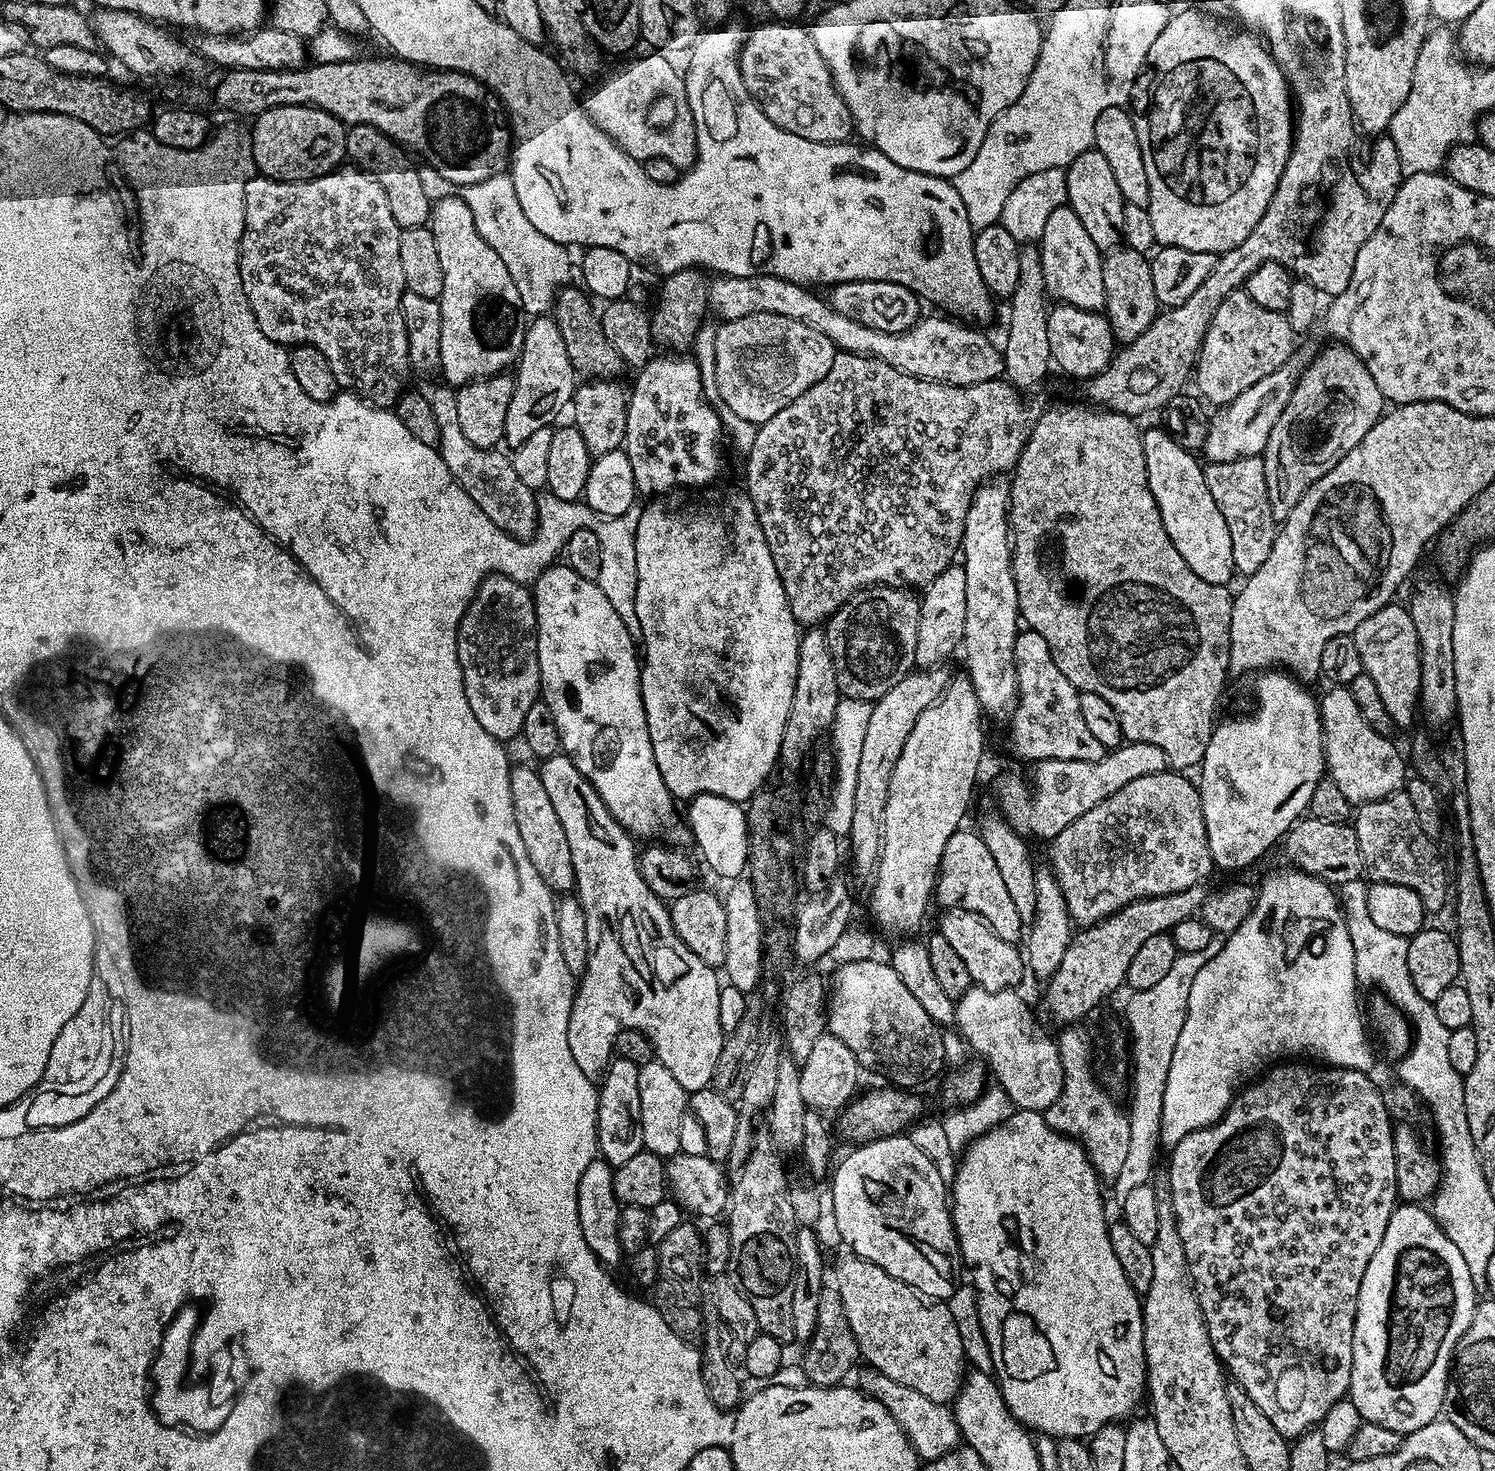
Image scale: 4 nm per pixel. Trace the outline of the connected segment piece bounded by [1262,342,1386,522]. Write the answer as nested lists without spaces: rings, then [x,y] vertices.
[[[1332,342],[1329,345],[1329,348],[1324,348],[1321,352],[1317,351],[1312,357],[1311,364],[1301,372],[1294,386],[1294,394],[1290,394],[1290,402],[1286,402],[1286,410],[1282,410],[1282,418],[1278,418],[1278,422],[1274,422],[1274,430],[1270,430],[1270,438],[1266,438],[1266,446],[1262,453],[1266,466],[1266,490],[1270,494],[1270,510],[1278,522],[1284,521],[1290,514],[1290,510],[1294,510],[1294,506],[1298,506],[1298,498],[1302,498],[1302,494],[1306,494],[1306,490],[1310,490],[1310,486],[1314,486],[1314,482],[1318,482],[1318,478],[1330,474],[1330,470],[1334,470],[1334,466],[1338,466],[1338,462],[1342,462],[1342,458],[1346,458],[1346,454],[1350,454],[1350,450],[1354,450],[1354,446],[1358,446],[1358,442],[1362,442],[1362,438],[1366,438],[1366,434],[1380,421],[1386,411],[1386,401],[1382,390],[1378,390],[1378,382],[1374,382],[1370,370],[1366,370],[1362,358],[1358,358],[1358,354],[1354,354],[1347,346],[1339,342]]]

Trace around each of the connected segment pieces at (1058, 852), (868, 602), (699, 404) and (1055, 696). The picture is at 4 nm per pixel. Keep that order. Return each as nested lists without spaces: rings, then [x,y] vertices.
[[[1165,770],[1158,774],[1146,774],[1142,778],[1134,778],[1134,782],[1130,782],[1129,785],[1122,786],[1122,790],[1110,794],[1110,798],[1106,798],[1106,802],[1098,802],[1098,806],[1094,806],[1094,810],[1086,810],[1086,814],[1082,814],[1074,822],[1070,822],[1070,826],[1066,826],[1066,830],[1062,830],[1050,842],[1050,848],[1052,848],[1050,870],[1056,875],[1058,886],[1066,898],[1068,913],[1072,915],[1072,919],[1077,925],[1097,924],[1098,921],[1105,920],[1110,914],[1122,910],[1136,900],[1154,898],[1162,894],[1174,894],[1178,890],[1186,890],[1195,884],[1204,884],[1207,881],[1207,876],[1214,872],[1212,854],[1206,836],[1206,818],[1202,814],[1200,789],[1193,781],[1191,784],[1184,776],[1187,775],[1181,774],[1176,770]]]
[[[873,586],[854,593],[828,617],[823,634],[834,658],[841,697],[875,702],[916,668],[914,646],[918,646],[919,613],[920,596],[915,591]]]
[[[660,354],[664,356],[653,355],[643,368],[635,373],[636,381],[630,384],[630,395],[628,397],[628,417],[626,418],[626,434],[622,445],[624,453],[630,458],[630,467],[634,469],[634,482],[636,491],[644,498],[660,498],[673,490],[684,490],[680,488],[700,488],[707,489],[720,476],[720,471],[724,468],[724,460],[720,457],[720,434],[722,435],[722,417],[708,405],[709,397],[703,390],[705,373],[700,372],[701,365],[688,354]]]
[[[1031,630],[1017,631],[1014,642],[1014,662],[1016,663],[1016,677],[1018,678],[1019,693],[1016,703],[1011,709],[1012,721],[1008,724],[1008,744],[1016,756],[1024,760],[1039,762],[1042,760],[1077,760],[1078,762],[1098,762],[1106,755],[1102,742],[1098,742],[1091,736],[1090,730],[1086,730],[1086,722],[1082,718],[1082,710],[1078,710],[1078,698],[1080,692],[1058,670],[1058,662],[1050,654],[1050,646],[1046,646],[1046,638],[1042,634]]]

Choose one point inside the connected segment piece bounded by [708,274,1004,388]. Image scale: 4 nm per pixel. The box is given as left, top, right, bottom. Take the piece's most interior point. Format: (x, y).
(934, 349)

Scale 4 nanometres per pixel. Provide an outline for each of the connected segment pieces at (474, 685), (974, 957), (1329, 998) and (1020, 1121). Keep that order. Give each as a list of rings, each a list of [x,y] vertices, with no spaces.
[[[487,576],[485,580],[479,581],[478,590],[471,597],[466,614],[460,623],[458,630],[458,638],[456,645],[458,646],[458,662],[462,666],[462,678],[466,686],[466,698],[468,699],[466,707],[474,710],[474,718],[478,718],[478,722],[482,725],[482,730],[486,730],[486,734],[490,734],[493,738],[501,742],[509,742],[521,735],[523,723],[526,714],[529,713],[530,706],[533,706],[536,700],[541,699],[540,691],[540,667],[538,666],[538,638],[536,637],[536,604],[532,600],[532,593],[521,581],[504,576]]]
[[[949,908],[941,911],[938,935],[946,938],[950,946],[962,957],[966,970],[970,970],[973,985],[985,988],[989,992],[1006,991],[1016,986],[1020,975],[1025,975],[1026,960],[1016,944],[1006,942],[994,934],[990,925],[976,912],[968,912],[965,908]]]
[[[1283,867],[1277,872],[1270,873],[1261,884],[1258,884],[1256,901],[1246,922],[1242,922],[1242,926],[1238,926],[1238,930],[1227,933],[1218,954],[1214,954],[1214,958],[1210,958],[1210,962],[1206,962],[1206,966],[1202,966],[1198,970],[1198,974],[1194,974],[1194,986],[1190,986],[1186,1022],[1182,1022],[1182,1034],[1178,1034],[1178,1046],[1174,1046],[1174,1058],[1170,1060],[1170,1074],[1166,1074],[1166,1094],[1162,1094],[1160,1143],[1165,1149],[1170,1150],[1178,1142],[1182,1142],[1182,1138],[1186,1138],[1186,1134],[1199,1128],[1209,1128],[1220,1121],[1241,1088],[1245,1087],[1253,1078],[1259,1077],[1262,1070],[1285,1058],[1317,1056],[1320,1059],[1317,1061],[1334,1068],[1349,1068],[1365,1074],[1373,1071],[1371,1069],[1372,1048],[1368,1045],[1369,1029],[1366,1027],[1365,1017],[1364,1020],[1360,1017],[1360,1000],[1356,997],[1358,985],[1354,970],[1354,946],[1350,942],[1350,930],[1346,930],[1344,909],[1340,907],[1337,893],[1334,891],[1333,885],[1327,884],[1325,880],[1319,880],[1316,876],[1306,874],[1300,868]]]
[[[1030,1109],[1013,1111],[996,1128],[981,1134],[964,1148],[956,1165],[956,1177],[950,1185],[952,1225],[956,1231],[961,1261],[965,1265],[973,1264],[970,1283],[976,1288],[978,1318],[989,1344],[996,1385],[1017,1422],[1029,1430],[1045,1432],[1055,1438],[1068,1438],[1073,1434],[1091,1437],[1104,1424],[1123,1421],[1129,1414],[1135,1413],[1136,1403],[1146,1396],[1148,1367],[1144,1357],[1144,1309],[1141,1297],[1132,1289],[1130,1282],[1126,1282],[1126,1274],[1122,1274],[1122,1265],[1110,1246],[1110,1220],[1104,1217],[1104,1196],[1100,1193],[1100,1187],[1102,1181],[1088,1161],[1083,1146],[1069,1136],[1050,1130],[1044,1121],[1043,1111]]]

